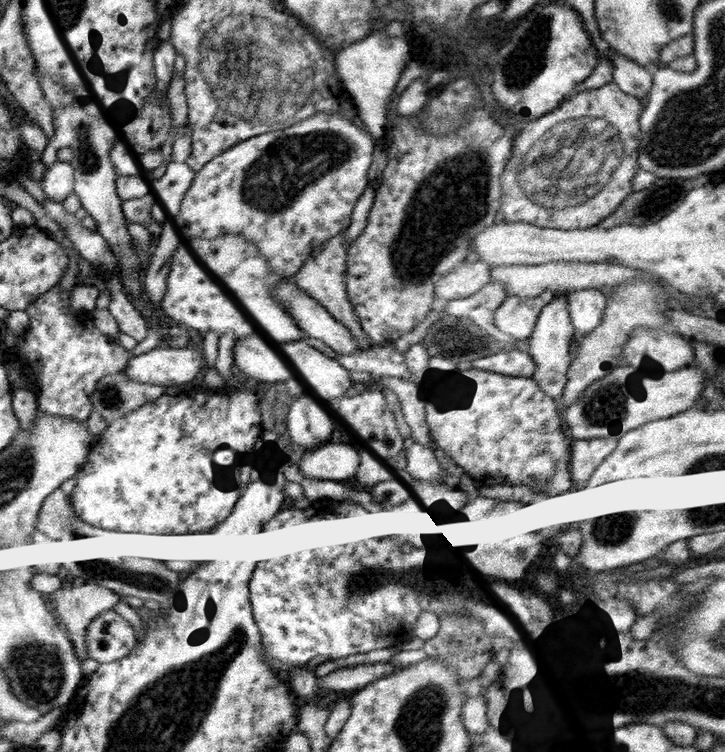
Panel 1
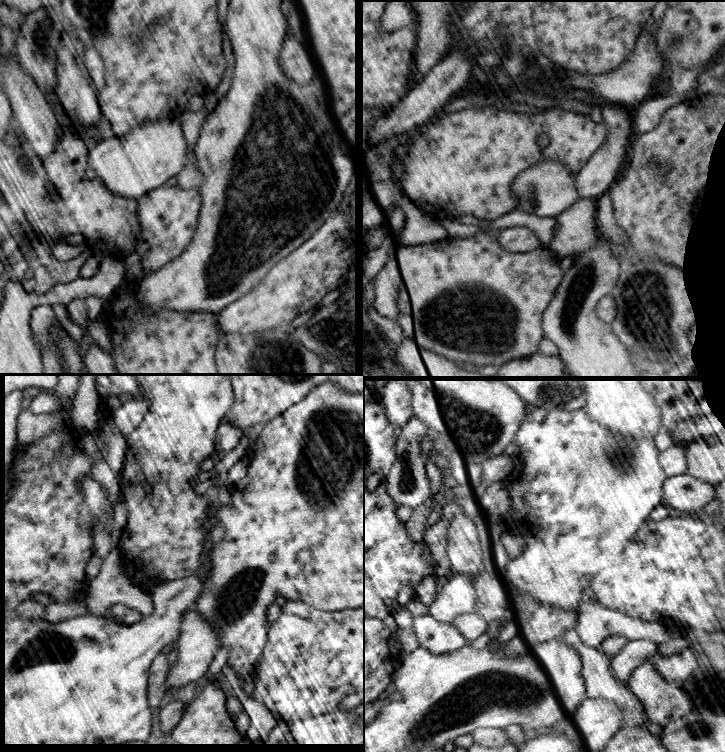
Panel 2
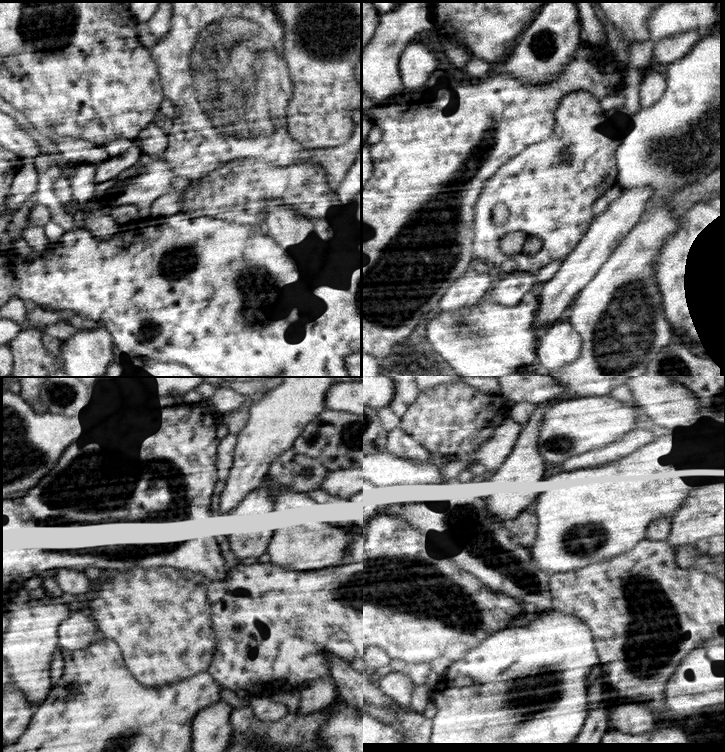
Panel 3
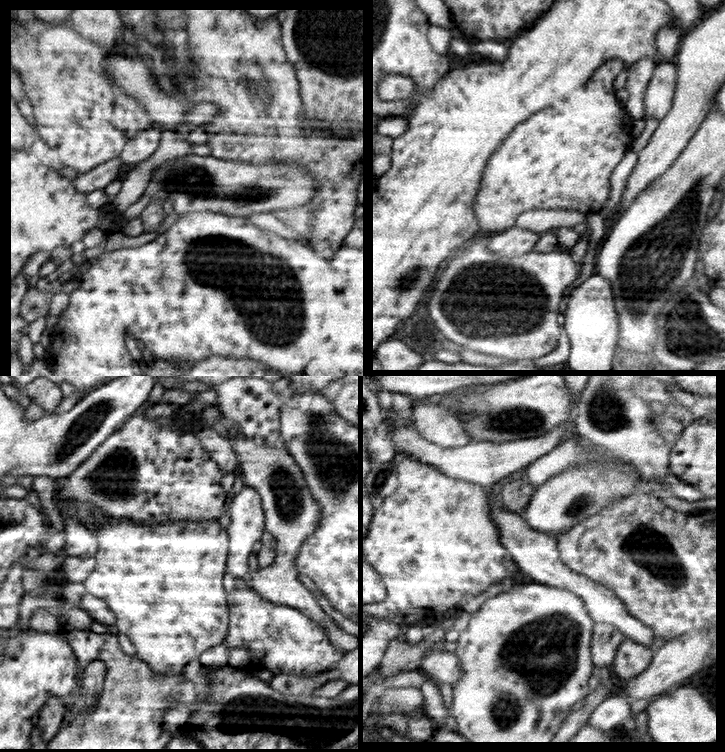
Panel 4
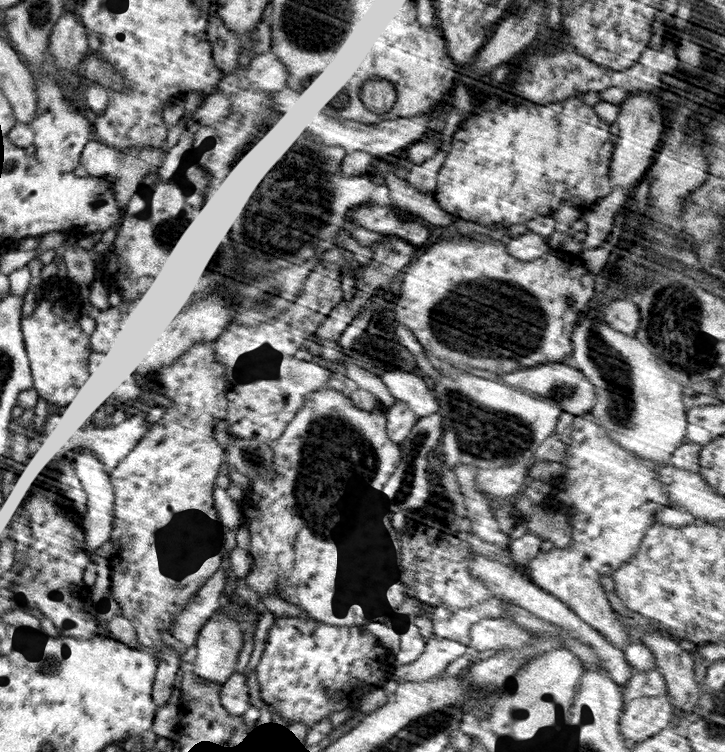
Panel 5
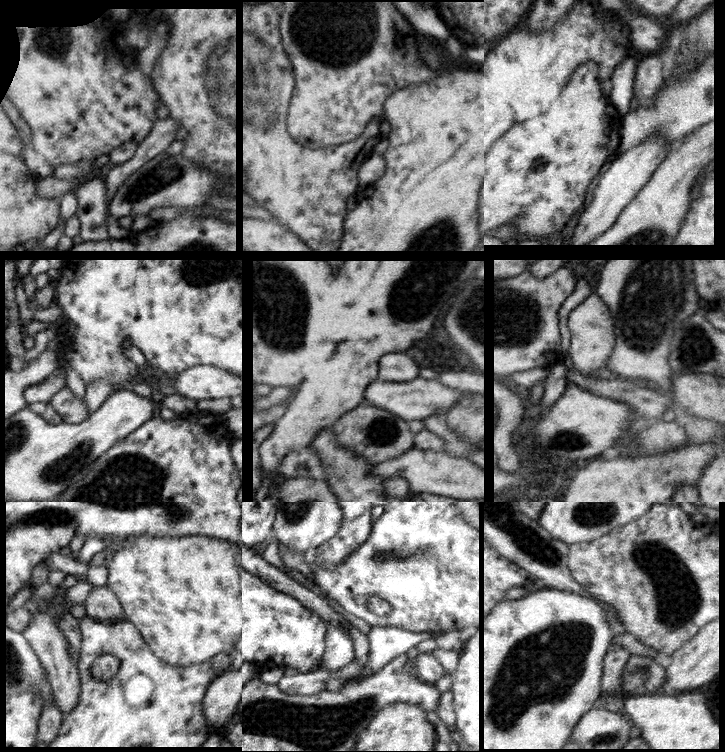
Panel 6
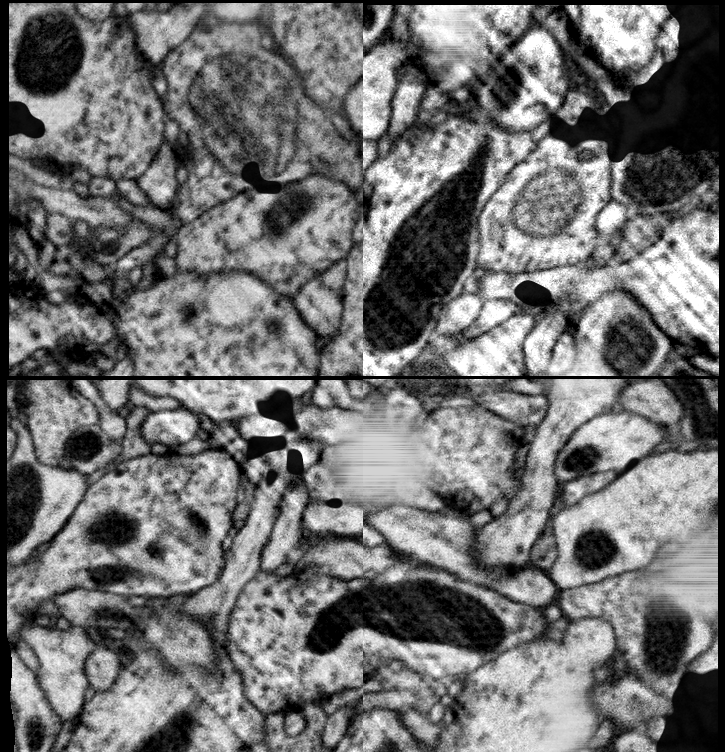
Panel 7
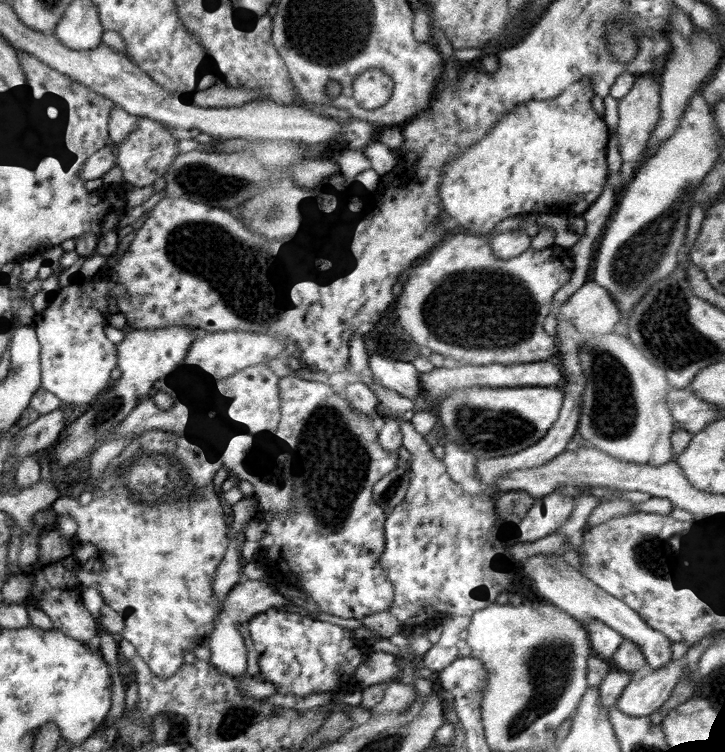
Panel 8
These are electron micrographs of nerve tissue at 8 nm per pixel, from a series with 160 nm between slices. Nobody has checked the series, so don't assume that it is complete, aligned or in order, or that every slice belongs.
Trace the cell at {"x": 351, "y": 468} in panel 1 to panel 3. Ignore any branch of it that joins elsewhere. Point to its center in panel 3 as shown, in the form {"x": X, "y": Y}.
{"x": 385, "y": 471}

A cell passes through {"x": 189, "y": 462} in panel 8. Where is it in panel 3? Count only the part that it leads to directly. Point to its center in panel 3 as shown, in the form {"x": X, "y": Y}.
{"x": 160, "y": 617}

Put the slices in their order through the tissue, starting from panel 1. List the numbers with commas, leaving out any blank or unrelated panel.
1, 7, 3, 6, 4, 8, 5, 2

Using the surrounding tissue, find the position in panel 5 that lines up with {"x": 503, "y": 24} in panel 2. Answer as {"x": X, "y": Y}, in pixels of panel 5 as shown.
{"x": 520, "y": 23}

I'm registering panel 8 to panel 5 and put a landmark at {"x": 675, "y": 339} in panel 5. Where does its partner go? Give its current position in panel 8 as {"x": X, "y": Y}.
{"x": 659, "y": 327}

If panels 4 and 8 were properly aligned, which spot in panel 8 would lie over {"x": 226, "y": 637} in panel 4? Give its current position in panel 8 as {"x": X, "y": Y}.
{"x": 231, "y": 641}

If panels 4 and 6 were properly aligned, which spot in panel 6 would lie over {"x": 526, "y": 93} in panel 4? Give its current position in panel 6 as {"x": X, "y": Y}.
{"x": 505, "y": 93}

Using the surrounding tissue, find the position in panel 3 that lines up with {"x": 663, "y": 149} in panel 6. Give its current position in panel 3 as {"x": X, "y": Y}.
{"x": 658, "y": 177}

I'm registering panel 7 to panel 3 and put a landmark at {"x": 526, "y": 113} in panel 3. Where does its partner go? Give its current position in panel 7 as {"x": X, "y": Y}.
{"x": 515, "y": 133}

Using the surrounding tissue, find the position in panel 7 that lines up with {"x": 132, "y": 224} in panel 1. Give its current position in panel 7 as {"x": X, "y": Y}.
{"x": 116, "y": 286}

